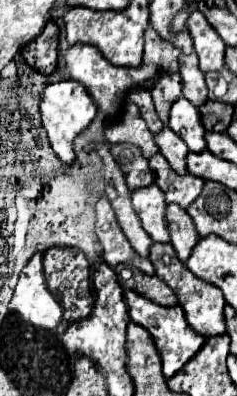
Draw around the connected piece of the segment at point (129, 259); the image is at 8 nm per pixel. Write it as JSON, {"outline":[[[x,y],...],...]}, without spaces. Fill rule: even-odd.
{"outline":[[[101,197],[97,201],[95,211],[97,211],[95,233],[97,233],[99,243],[103,247],[105,263],[111,265],[111,267],[115,267],[119,263],[125,263],[125,265],[133,265],[133,267],[137,267],[145,273],[153,273],[151,263],[145,263],[139,255],[135,255],[135,251],[131,251],[131,245],[127,243],[127,237],[119,229],[113,207],[111,207],[107,197]]]}

